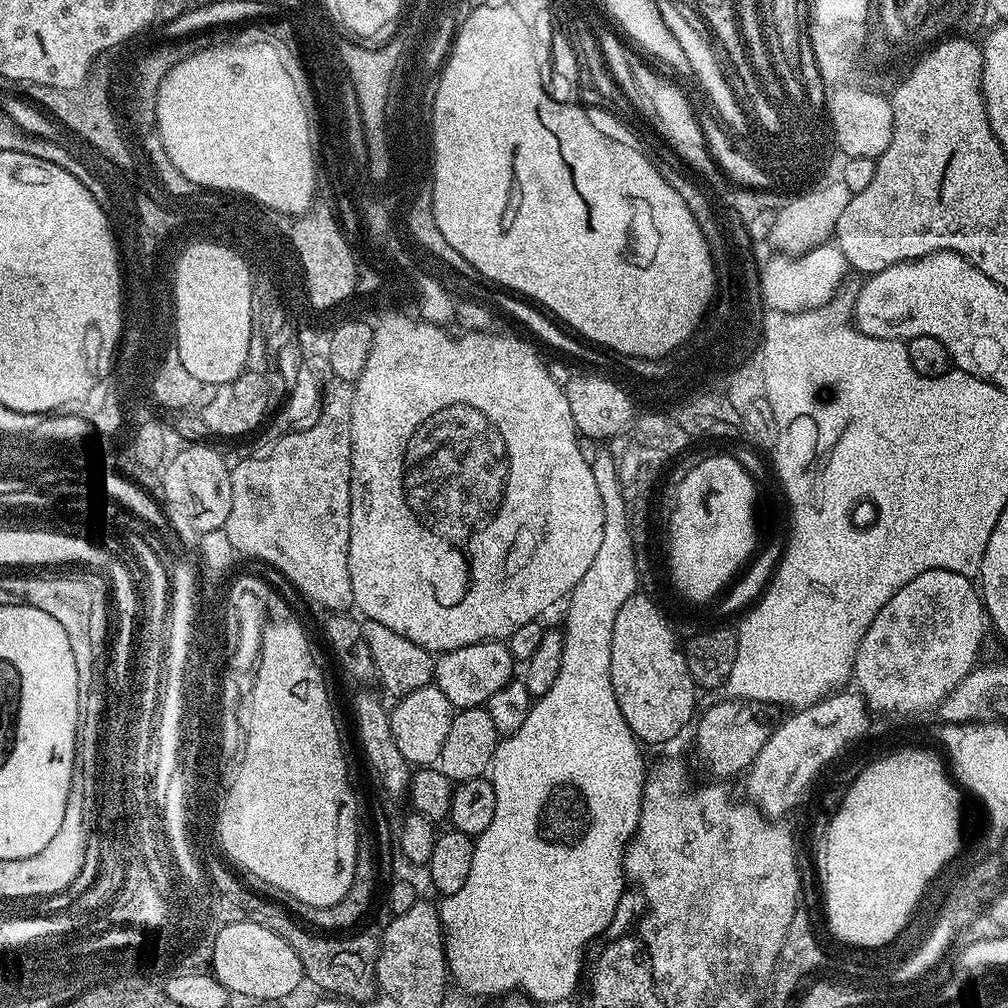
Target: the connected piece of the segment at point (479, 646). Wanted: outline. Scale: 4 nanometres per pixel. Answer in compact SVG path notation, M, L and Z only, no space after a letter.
M499 640L474 642L474 646L462 646L458 650L441 652L436 656L434 683L452 703L453 709L478 708L487 705L493 694L498 694L514 678L512 651L507 643Z

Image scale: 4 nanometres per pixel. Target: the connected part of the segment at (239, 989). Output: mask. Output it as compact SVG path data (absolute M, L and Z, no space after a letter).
M236 924L236 928L228 928L224 936L220 935L216 939L216 955L212 960L210 972L222 986L228 988L230 993L237 997L249 996L252 1000L284 1000L300 982L305 979L302 962L299 961L298 954L291 949L285 941L278 936L274 930L263 928L252 928L253 924Z

